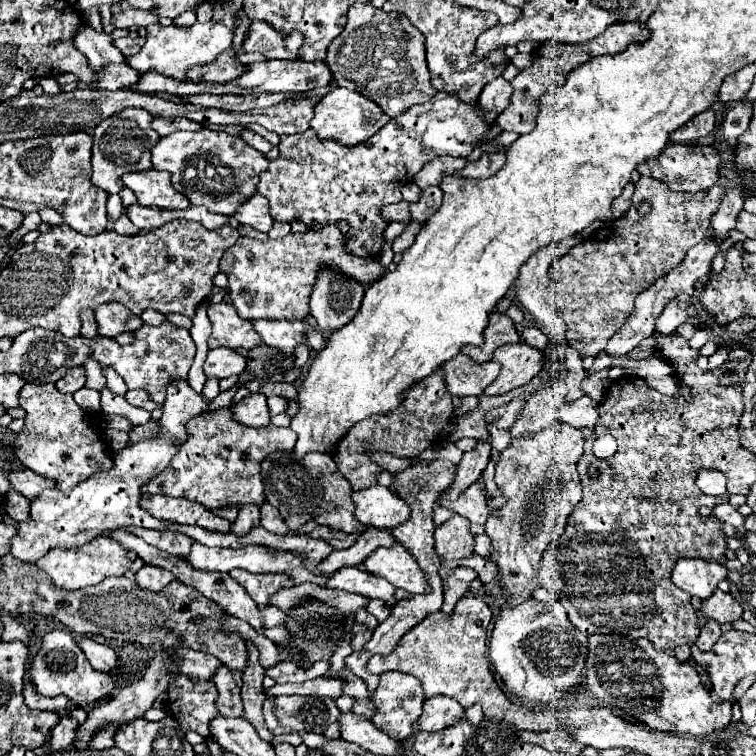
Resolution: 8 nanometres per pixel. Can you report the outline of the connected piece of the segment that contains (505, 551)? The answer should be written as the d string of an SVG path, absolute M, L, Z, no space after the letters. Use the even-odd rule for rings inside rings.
M554 422L538 434L512 438L510 446L500 454L496 484L508 502L498 510L498 516L486 522L486 534L492 540L486 560L498 566L498 580L508 606L532 598L532 592L540 586L538 572L546 548L560 538L568 516L582 500L582 484L576 470L582 452L582 432L570 424Z

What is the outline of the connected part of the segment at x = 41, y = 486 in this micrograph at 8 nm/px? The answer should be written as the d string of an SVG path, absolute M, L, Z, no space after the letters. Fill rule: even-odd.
M28 468L10 472L8 480L10 480L12 490L20 492L20 494L26 496L28 500L32 500L34 496L38 496L38 494L40 494L42 490L46 490L46 488L54 488L54 480L48 480L48 478L40 476L40 474L34 474L34 472L28 470Z

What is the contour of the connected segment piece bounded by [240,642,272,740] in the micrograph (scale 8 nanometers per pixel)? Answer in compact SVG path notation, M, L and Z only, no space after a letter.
M246 642L248 646L248 660L246 660L246 672L244 672L244 686L242 686L242 702L246 720L254 724L256 732L262 736L262 740L272 740L272 732L266 728L264 716L262 716L262 704L266 700L262 680L266 676L266 670L258 662L258 650L252 642Z

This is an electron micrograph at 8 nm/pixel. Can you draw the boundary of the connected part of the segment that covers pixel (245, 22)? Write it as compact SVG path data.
M240 9L238 11L238 15L242 21L242 24L240 24L237 29L235 30L235 35L233 38L233 48L234 50L236 50L236 52L238 53L245 53L245 51L242 49L242 44L243 44L243 40L244 40L244 34L247 31L247 29L249 28L249 26L251 25L251 23L253 22L252 20L250 20L245 12L243 11L243 9Z

